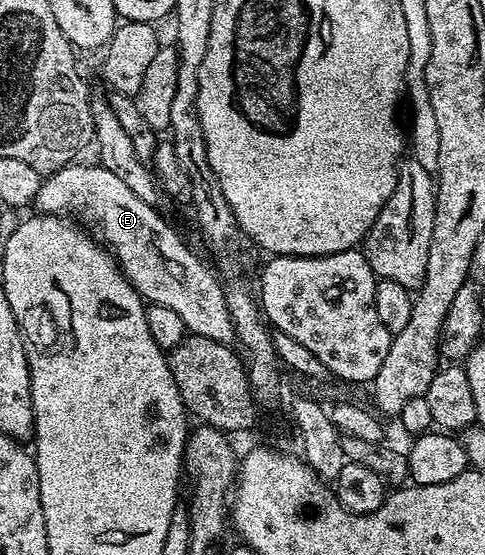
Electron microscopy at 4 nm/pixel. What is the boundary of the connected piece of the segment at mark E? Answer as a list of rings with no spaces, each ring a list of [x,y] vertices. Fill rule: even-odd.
[[[82,163],[69,164],[68,167],[61,168],[60,171],[45,177],[39,186],[39,193],[34,198],[33,207],[39,213],[48,216],[62,216],[70,214],[66,212],[72,211],[73,208],[87,208],[94,215],[95,222],[98,223],[99,233],[97,232],[97,235],[100,237],[101,243],[114,257],[118,268],[126,275],[127,282],[134,285],[143,301],[168,306],[170,309],[176,310],[176,314],[180,314],[180,318],[184,318],[187,333],[212,338],[221,344],[230,344],[235,339],[234,323],[232,314],[228,314],[228,302],[223,281],[218,281],[202,265],[201,258],[178,237],[177,230],[161,216],[163,213],[159,209],[148,206],[148,202],[136,198],[136,194],[132,194],[132,190],[128,190],[128,186],[124,186],[124,182],[120,182],[120,178],[116,178],[116,174],[112,174],[112,170],[103,168],[97,163],[94,163],[95,165]]]

